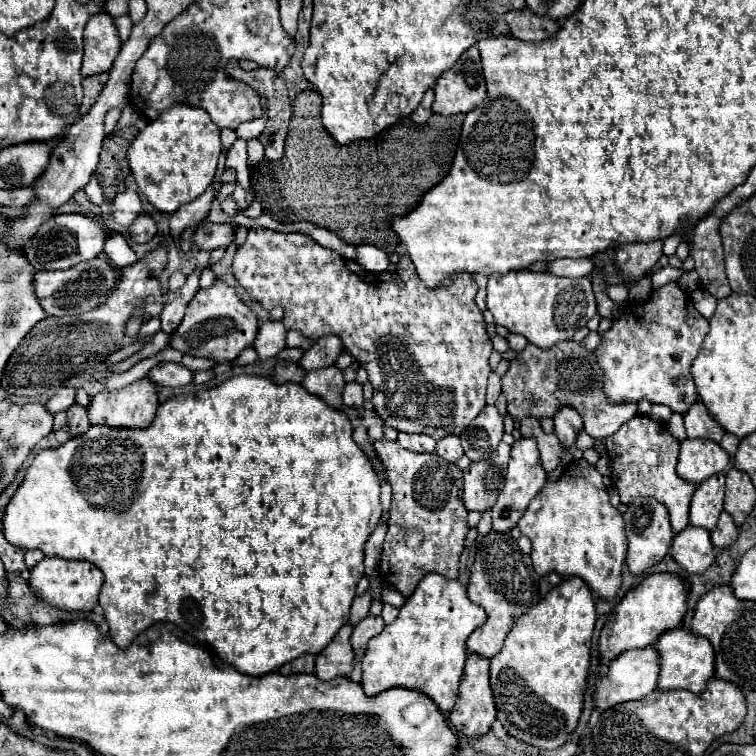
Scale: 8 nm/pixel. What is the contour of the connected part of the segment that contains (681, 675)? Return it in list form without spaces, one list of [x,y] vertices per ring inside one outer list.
[[[672,628],[662,632],[658,640],[652,644],[660,656],[660,674],[658,674],[658,688],[660,690],[690,690],[702,692],[706,682],[714,676],[714,650],[706,638],[694,636],[684,628]]]

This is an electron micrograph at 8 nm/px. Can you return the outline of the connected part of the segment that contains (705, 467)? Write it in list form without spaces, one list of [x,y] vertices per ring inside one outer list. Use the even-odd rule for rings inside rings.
[[[682,440],[680,442],[680,456],[678,456],[678,476],[700,484],[706,478],[724,472],[730,466],[730,454],[722,450],[712,440]]]

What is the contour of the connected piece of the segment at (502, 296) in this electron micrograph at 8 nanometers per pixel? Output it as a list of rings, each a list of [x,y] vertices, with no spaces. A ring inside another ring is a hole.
[[[516,270],[508,274],[492,274],[486,290],[486,306],[492,312],[494,322],[514,334],[526,336],[540,348],[550,348],[556,342],[570,340],[574,330],[586,326],[586,322],[596,314],[596,298],[588,276],[564,278],[552,272]]]

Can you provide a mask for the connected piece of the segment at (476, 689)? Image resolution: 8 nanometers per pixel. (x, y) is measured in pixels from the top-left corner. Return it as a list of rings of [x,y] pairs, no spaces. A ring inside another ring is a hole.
[[[468,654],[466,656],[466,668],[460,680],[460,692],[458,700],[448,716],[452,726],[456,728],[458,734],[462,736],[482,736],[490,730],[492,722],[496,720],[496,706],[494,706],[494,696],[488,684],[488,658],[482,658],[478,654]]]

